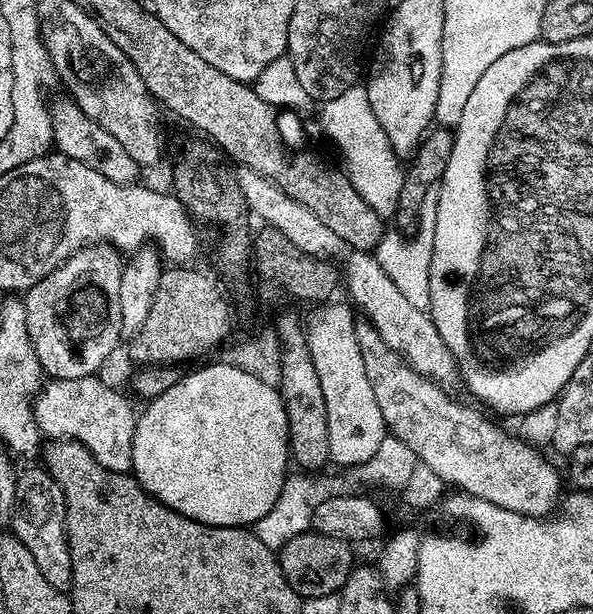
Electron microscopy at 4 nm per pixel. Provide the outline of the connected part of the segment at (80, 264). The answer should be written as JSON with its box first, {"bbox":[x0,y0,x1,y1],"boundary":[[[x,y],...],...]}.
{"bbox":[23,245,125,379],"boundary":[[[86,245],[23,294],[26,329],[41,370],[52,379],[91,377],[122,340],[118,297],[125,262],[112,246]]]}

